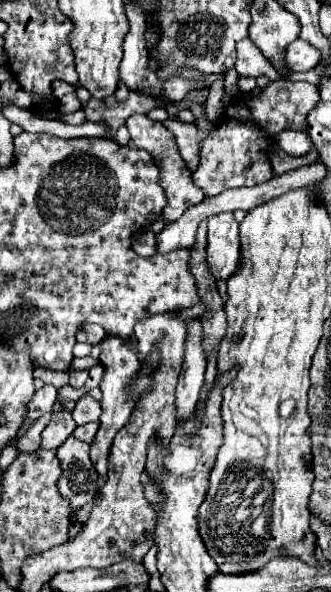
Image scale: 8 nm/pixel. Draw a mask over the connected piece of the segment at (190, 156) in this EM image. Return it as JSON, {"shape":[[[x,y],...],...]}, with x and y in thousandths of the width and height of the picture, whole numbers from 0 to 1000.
{"shape":[[[532,199],[502,203],[495,213],[526,223],[532,240],[538,240],[538,250],[544,250],[544,260],[550,260],[556,270],[562,270],[562,280],[568,280],[580,291],[595,287],[604,272],[601,257],[607,243],[622,230],[604,230],[586,209],[550,209],[550,206],[538,206]]]}

